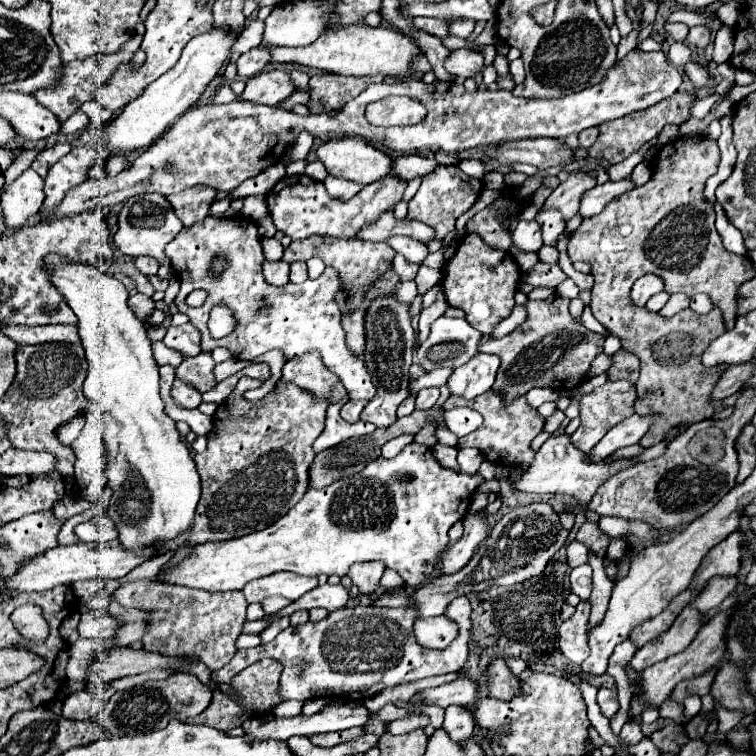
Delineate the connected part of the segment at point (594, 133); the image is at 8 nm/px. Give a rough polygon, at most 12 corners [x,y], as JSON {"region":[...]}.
{"region":[[598,128],[578,134],[580,148],[590,148],[598,138]]}

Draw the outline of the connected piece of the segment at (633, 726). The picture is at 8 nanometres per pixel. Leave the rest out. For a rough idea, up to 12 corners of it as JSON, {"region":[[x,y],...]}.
{"region":[[630,718],[620,732],[626,744],[638,744],[644,734]]}

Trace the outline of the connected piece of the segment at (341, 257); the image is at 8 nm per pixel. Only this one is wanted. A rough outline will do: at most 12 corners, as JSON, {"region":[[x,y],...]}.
{"region":[[292,240],[282,260],[318,256],[338,270],[358,306],[372,280],[392,270],[394,250],[366,240]]}

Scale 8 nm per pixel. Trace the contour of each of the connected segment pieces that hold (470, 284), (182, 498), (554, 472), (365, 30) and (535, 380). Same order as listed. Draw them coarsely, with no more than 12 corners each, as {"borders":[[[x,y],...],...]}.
{"borders":[[[466,234],[442,270],[448,304],[482,334],[512,312],[520,268]],[[50,256],[104,420],[108,516],[140,552],[200,476],[124,284]],[[552,434],[510,486],[568,494],[588,510],[596,488],[634,466],[588,462],[570,436]],[[326,28],[314,44],[266,46],[270,64],[342,76],[408,74],[418,46],[398,30]],[[570,298],[526,302],[526,320],[480,352],[502,358],[492,390],[574,390],[604,336]]]}

